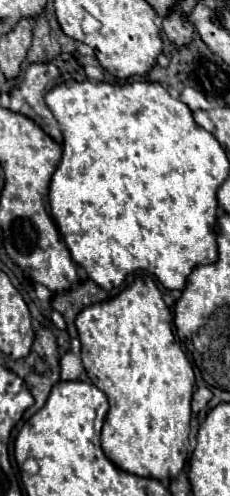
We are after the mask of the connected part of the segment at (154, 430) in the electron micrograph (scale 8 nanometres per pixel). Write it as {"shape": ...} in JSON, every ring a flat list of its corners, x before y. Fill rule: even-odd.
{"shape":[[140,274,118,296,92,304,76,316,78,338,82,342,82,364,90,382,102,390,110,402,102,426,102,450,118,468,156,480,170,480,186,464,190,438,190,400,194,370,182,344,172,334,172,314,162,300,152,276]]}

